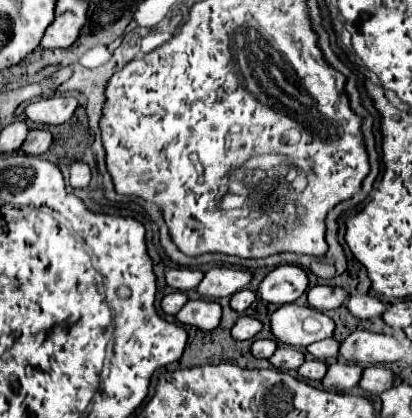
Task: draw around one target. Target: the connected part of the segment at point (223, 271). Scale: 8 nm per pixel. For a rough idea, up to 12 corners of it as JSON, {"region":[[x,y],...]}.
{"region":[[211,267],[197,291],[211,299],[245,289],[251,271]]}

